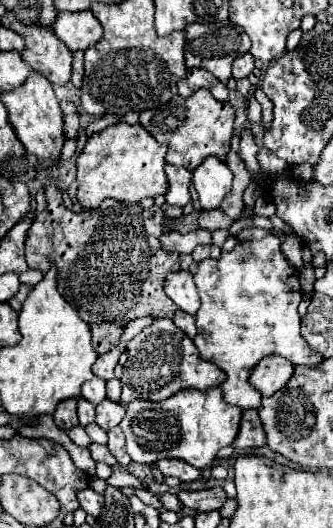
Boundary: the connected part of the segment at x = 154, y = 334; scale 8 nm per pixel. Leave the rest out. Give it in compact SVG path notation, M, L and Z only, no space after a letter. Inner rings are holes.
M155 319L139 335L135 335L127 345L127 355L129 359L123 365L121 377L123 403L129 403L133 399L163 401L181 389L193 387L199 391L207 391L225 381L225 373L221 373L217 365L201 359L193 341L181 329L177 329L171 319Z

